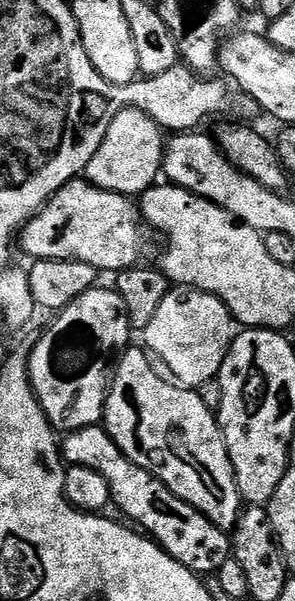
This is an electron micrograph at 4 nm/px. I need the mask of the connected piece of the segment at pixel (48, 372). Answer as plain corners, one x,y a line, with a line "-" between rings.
97,286
91,288
86,294
82,294
82,298
78,298
70,306
63,308
55,317
55,320
56,325
44,337
41,335
37,339
36,346
32,350
32,357
28,360
28,373
32,379
32,389
36,392
36,397
46,414
46,418
52,423
52,427
57,433
67,434
77,432
83,428
95,428
104,418
104,404
108,400
108,390
110,387
110,370
115,369
120,357
128,351
133,343
132,335
134,335
134,329
132,323
128,320
128,311
122,302
122,298
116,293
115,287
108,286
108,288
103,288
103,286

